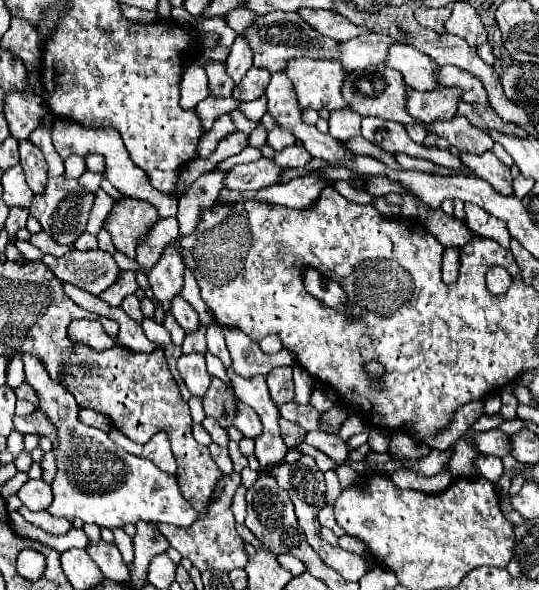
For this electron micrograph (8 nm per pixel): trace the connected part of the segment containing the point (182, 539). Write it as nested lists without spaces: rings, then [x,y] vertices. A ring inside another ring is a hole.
[[[232,473],[232,475],[222,477],[218,487],[214,489],[212,499],[210,499],[210,513],[206,517],[198,519],[198,523],[194,523],[190,527],[176,527],[176,525],[168,525],[168,523],[156,523],[160,533],[168,539],[168,543],[174,549],[178,549],[182,553],[182,557],[190,559],[192,565],[200,571],[214,571],[214,569],[232,571],[236,567],[246,567],[244,541],[236,533],[236,521],[234,521],[234,515],[230,511],[232,495],[236,493],[238,485],[240,485],[240,473]]]

